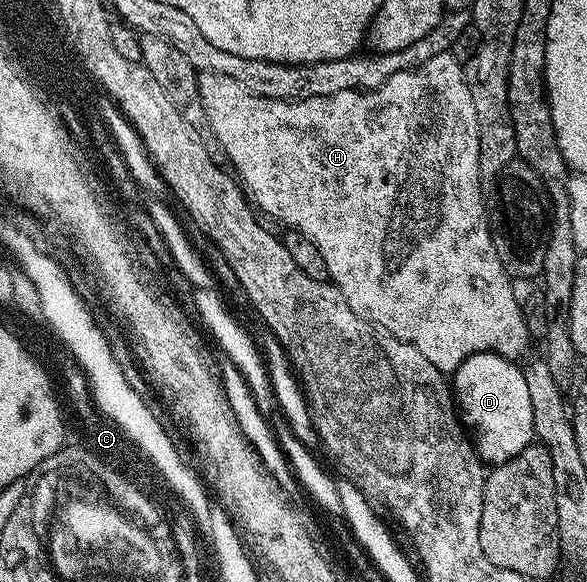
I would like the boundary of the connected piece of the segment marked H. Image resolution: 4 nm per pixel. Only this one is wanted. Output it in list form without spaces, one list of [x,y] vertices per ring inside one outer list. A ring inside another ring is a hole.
[[[452,51],[438,54],[418,68],[397,73],[378,88],[306,100],[272,100],[252,93],[235,78],[223,73],[202,72],[198,75],[197,85],[207,122],[225,152],[226,161],[230,165],[233,163],[232,171],[246,197],[264,215],[273,216],[286,229],[311,238],[311,242],[319,246],[319,254],[323,254],[323,262],[327,262],[329,280],[341,291],[341,297],[349,303],[349,309],[356,316],[368,320],[382,333],[394,336],[396,340],[413,344],[415,350],[427,358],[427,362],[446,374],[456,372],[457,367],[471,354],[496,352],[498,356],[506,356],[511,361],[516,361],[517,356],[524,354],[531,337],[525,325],[522,301],[517,301],[513,293],[514,281],[503,270],[499,254],[495,254],[487,204],[481,201],[483,177],[479,170],[479,130],[475,102],[471,102],[471,90],[467,90],[462,61],[455,59]]]

